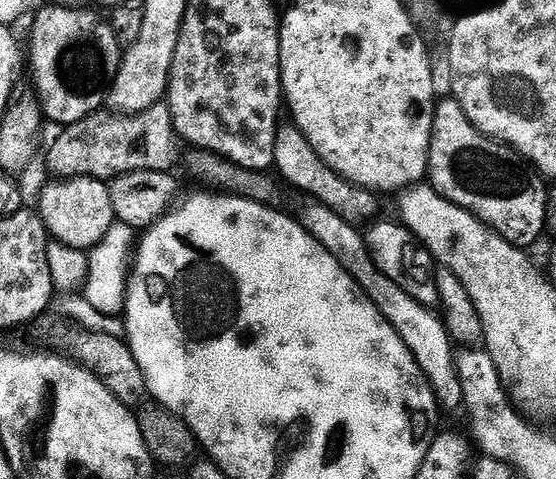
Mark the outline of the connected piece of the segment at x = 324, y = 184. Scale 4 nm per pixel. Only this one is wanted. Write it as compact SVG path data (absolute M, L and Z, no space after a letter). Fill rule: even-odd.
M280 127L275 139L274 171L296 193L304 192L305 195L312 196L316 205L333 210L333 214L345 218L345 222L363 226L374 221L380 215L380 213L378 214L378 200L380 199L376 196L376 193L372 192L370 188L357 186L341 174L337 174L337 170L330 168L321 158L321 154L317 154L317 150L313 150L309 138L305 138L303 131L297 127Z

